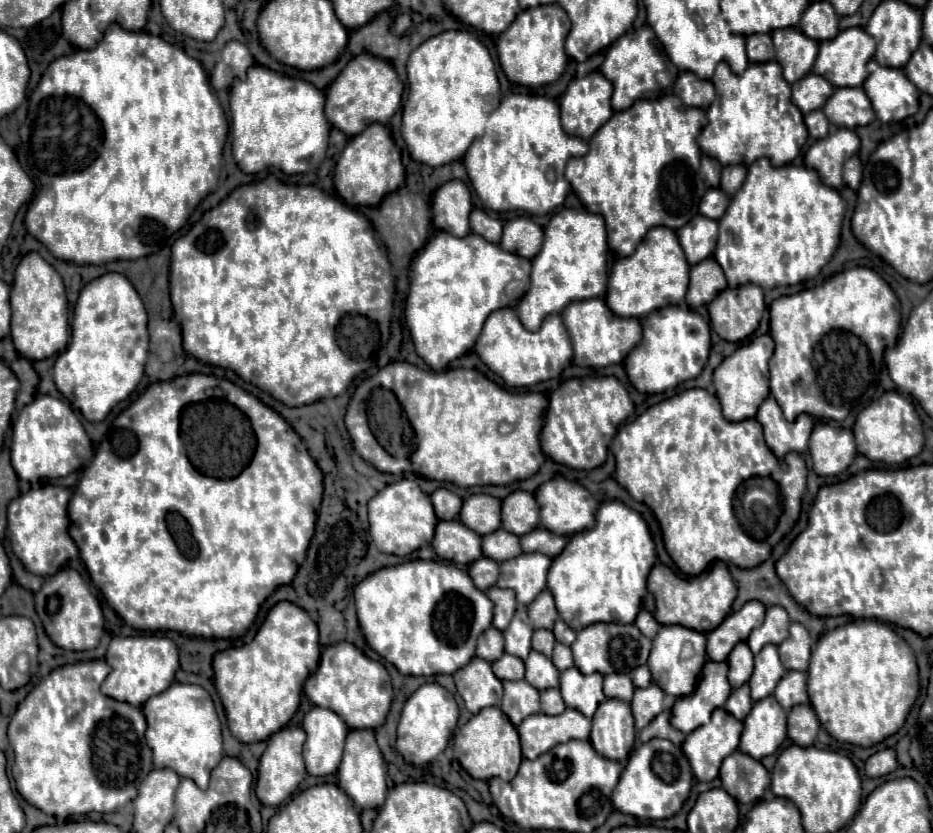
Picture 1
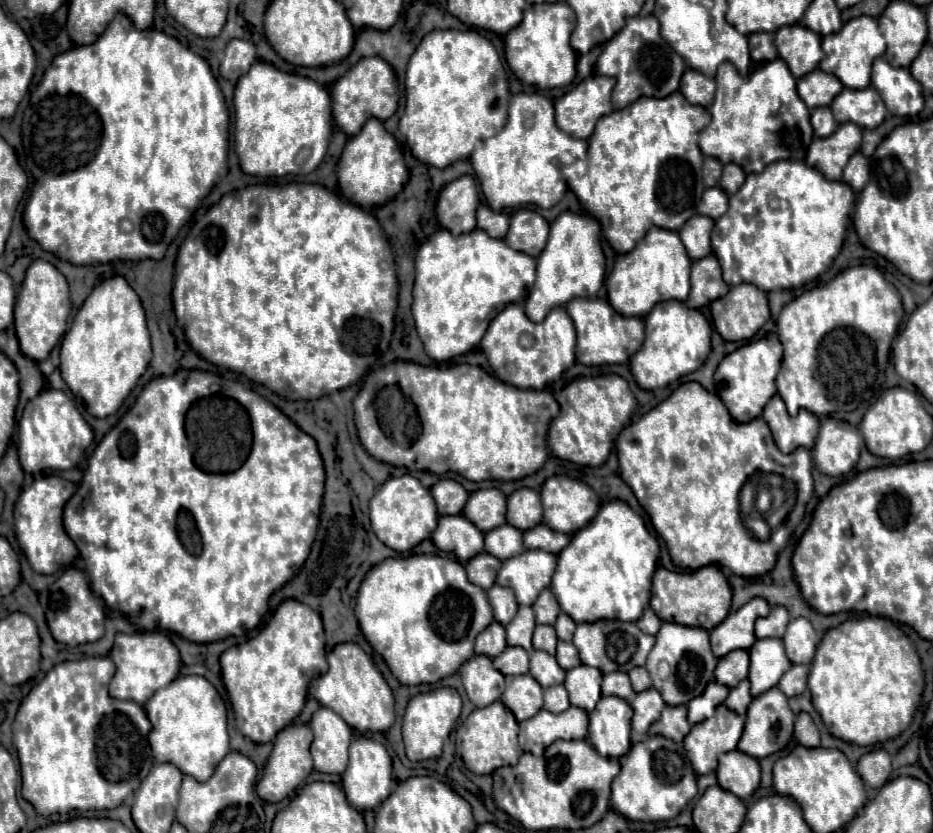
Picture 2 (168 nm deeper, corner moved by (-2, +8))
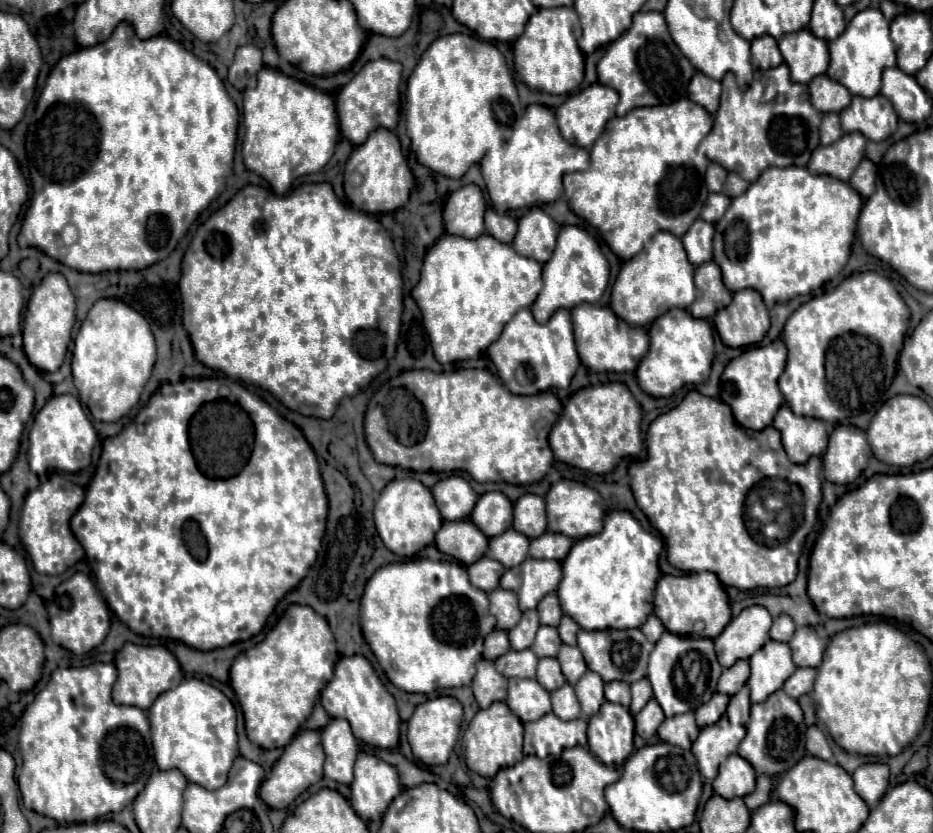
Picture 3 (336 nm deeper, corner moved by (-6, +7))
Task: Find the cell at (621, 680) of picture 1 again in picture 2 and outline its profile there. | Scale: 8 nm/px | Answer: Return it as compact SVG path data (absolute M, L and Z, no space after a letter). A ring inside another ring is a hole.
M608 672L608 674L604 674L602 692L604 692L604 696L618 696L618 698L624 698L628 702L634 696L632 684L630 684L626 672Z

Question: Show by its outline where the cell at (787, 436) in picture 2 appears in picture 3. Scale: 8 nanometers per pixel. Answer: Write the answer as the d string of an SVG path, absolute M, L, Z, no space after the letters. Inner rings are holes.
M788 405L780 407L772 425L782 433L782 445L792 463L804 465L808 457L820 457L828 445L826 423L812 417L796 417Z

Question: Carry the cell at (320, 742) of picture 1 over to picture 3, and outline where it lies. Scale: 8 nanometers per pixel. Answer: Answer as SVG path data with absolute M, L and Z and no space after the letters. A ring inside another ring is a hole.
M332 719L322 729L322 745L326 751L324 777L350 785L352 769L354 769L356 755L358 755L358 741L350 731L348 721Z

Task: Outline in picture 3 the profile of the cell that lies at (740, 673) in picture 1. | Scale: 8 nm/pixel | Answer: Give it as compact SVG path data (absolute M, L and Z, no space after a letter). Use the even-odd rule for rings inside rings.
M736 661L736 665L722 671L722 677L718 681L718 691L732 697L734 693L738 693L744 687L748 677L750 677L748 661Z

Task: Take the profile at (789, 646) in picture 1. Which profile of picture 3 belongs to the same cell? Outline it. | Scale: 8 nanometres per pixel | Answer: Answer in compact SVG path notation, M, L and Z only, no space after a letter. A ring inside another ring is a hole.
M798 627L792 641L792 659L796 667L818 667L824 655L824 641L816 635L812 627Z

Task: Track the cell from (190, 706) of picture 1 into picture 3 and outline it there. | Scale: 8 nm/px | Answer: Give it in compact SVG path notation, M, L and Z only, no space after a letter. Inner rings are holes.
M186 679L176 689L162 693L154 705L148 709L148 719L152 727L152 747L154 759L160 769L180 769L190 783L196 783L208 791L220 789L232 767L232 761L238 757L238 737L236 737L236 709L232 701L216 687L200 681L200 679Z

